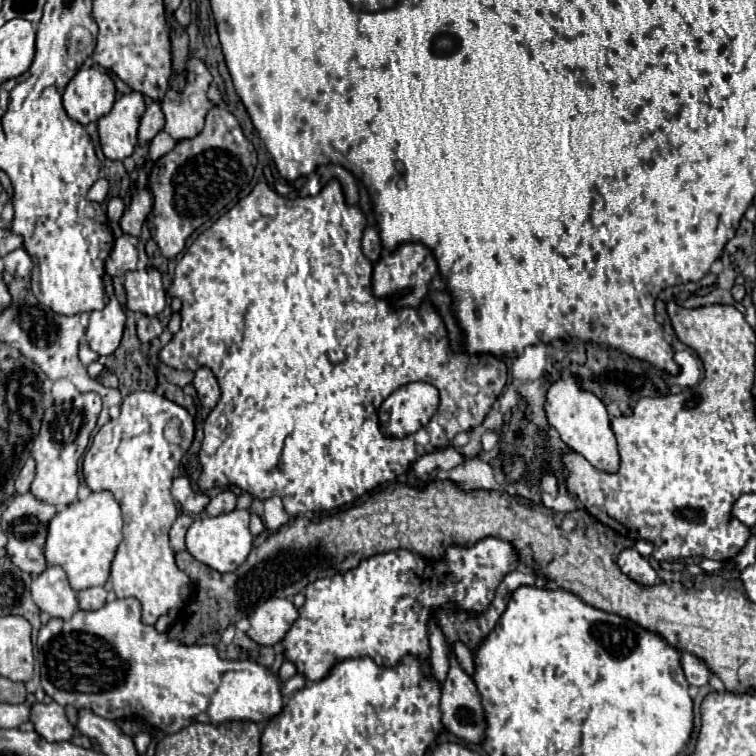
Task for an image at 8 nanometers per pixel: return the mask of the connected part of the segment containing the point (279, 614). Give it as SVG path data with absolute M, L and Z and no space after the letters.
M266 600L250 616L248 636L262 646L274 646L282 642L296 618L298 610L290 600Z

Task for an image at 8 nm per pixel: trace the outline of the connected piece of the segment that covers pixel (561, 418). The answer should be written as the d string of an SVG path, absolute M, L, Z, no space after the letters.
M564 376L562 380L554 382L548 390L546 398L546 416L550 426L554 426L562 438L574 452L582 454L596 470L602 472L618 472L620 468L620 454L616 448L616 438L610 426L610 416L606 406L590 392L580 390L576 376Z

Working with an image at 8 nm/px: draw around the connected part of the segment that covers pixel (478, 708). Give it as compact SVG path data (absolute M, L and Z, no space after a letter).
M450 656L450 672L442 686L442 698L440 698L440 712L444 720L444 728L450 730L454 736L462 738L468 744L482 744L484 732L486 732L486 716L484 706L480 704L480 692L474 684L474 680L458 666L456 656Z

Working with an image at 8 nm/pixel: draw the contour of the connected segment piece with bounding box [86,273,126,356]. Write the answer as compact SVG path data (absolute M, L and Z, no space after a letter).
M107 273L104 275L104 286L110 300L104 310L90 314L86 328L86 344L100 356L108 356L118 348L126 322L126 314L116 300L112 277Z

